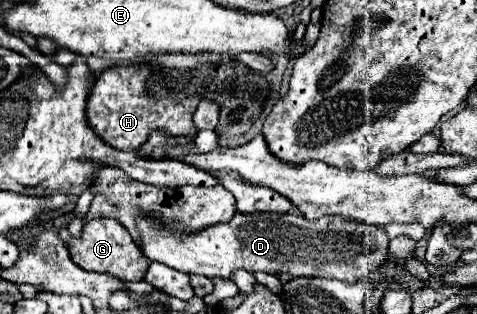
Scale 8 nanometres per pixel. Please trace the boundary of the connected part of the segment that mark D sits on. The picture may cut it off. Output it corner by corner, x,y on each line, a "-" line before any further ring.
236,211
232,221
212,225
200,233
182,235
176,233
170,225
164,225
156,219
136,219
136,227
142,231
142,251
150,261
164,263
172,269
204,275
208,279
232,279
236,269
244,269
248,273
264,271
268,275
278,277
282,283
288,283
296,277
324,277
338,279
344,283
356,283
370,277
388,257
388,235
370,223
348,223
348,219
340,219
340,215
320,217
318,221
308,221
302,215
278,215
278,213
252,213
242,215

